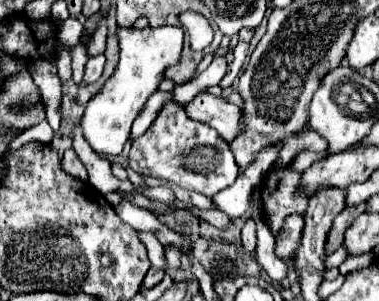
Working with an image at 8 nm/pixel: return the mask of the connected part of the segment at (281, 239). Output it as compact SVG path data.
M291 214L285 218L285 224L275 238L275 254L279 258L293 256L295 248L299 246L299 240L301 240L301 228L303 228L303 216Z

